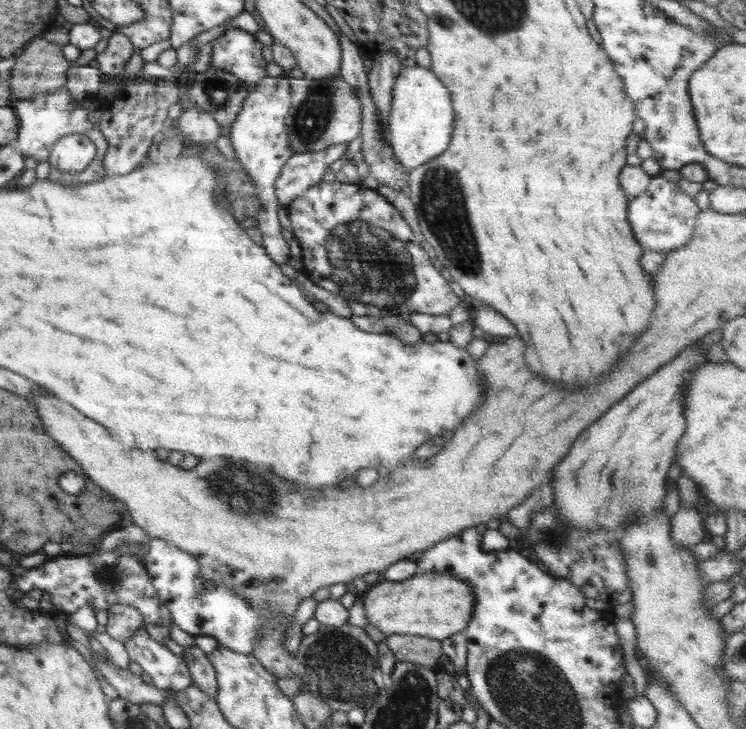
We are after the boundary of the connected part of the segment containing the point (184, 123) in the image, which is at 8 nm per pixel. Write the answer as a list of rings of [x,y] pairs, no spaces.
[[[189,106],[176,125],[181,129],[182,135],[191,142],[191,144],[216,144],[220,138],[220,126],[214,120],[210,113],[196,109],[196,106]]]

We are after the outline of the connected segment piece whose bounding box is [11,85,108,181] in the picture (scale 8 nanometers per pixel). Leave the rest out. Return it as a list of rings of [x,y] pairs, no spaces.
[[[63,85],[60,89],[48,95],[38,95],[35,98],[23,98],[23,100],[13,101],[11,104],[15,114],[20,121],[20,130],[14,143],[20,147],[20,152],[25,156],[32,156],[34,160],[47,160],[53,146],[67,134],[86,135],[96,145],[96,168],[92,168],[92,178],[94,180],[104,179],[108,172],[103,168],[103,160],[108,145],[100,128],[100,120],[103,111],[100,104],[94,104],[91,99],[84,102],[84,99],[72,100],[68,88]]]

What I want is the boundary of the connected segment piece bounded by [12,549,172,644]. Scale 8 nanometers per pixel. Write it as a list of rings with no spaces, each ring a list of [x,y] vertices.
[[[116,549],[108,552],[94,552],[88,556],[69,554],[47,559],[38,568],[14,578],[12,587],[19,594],[38,589],[50,596],[50,602],[59,610],[72,614],[81,606],[91,603],[97,613],[99,610],[107,610],[116,604],[133,605],[143,616],[143,628],[156,642],[165,644],[170,636],[170,624],[172,617],[166,606],[158,600],[154,586],[151,586],[150,578],[145,564],[138,562],[136,556],[130,554],[118,554]]]

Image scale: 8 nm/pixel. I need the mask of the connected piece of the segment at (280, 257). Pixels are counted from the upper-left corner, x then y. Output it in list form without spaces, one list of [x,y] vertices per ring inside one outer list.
[[[264,78],[244,99],[242,111],[230,127],[230,140],[234,147],[236,159],[249,174],[250,181],[256,187],[258,200],[262,209],[256,216],[257,227],[263,234],[263,247],[268,256],[279,266],[290,258],[289,244],[282,237],[283,228],[278,221],[280,204],[274,192],[274,183],[284,164],[296,152],[290,148],[284,120],[291,106],[291,88],[288,79]]]

